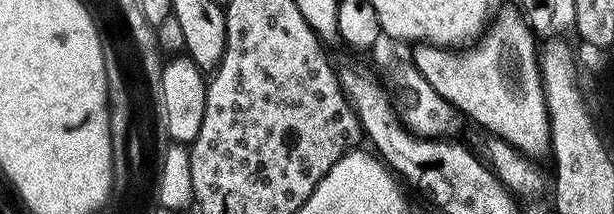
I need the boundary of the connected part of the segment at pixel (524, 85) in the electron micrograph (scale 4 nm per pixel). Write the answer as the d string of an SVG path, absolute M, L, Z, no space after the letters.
M474 42L470 51L444 51L439 47L419 47L415 53L414 68L420 70L430 85L451 102L464 118L476 121L492 129L496 138L508 141L515 149L532 159L543 159L552 152L550 115L547 113L546 95L543 90L542 71L533 73L483 73L483 49L485 43Z

